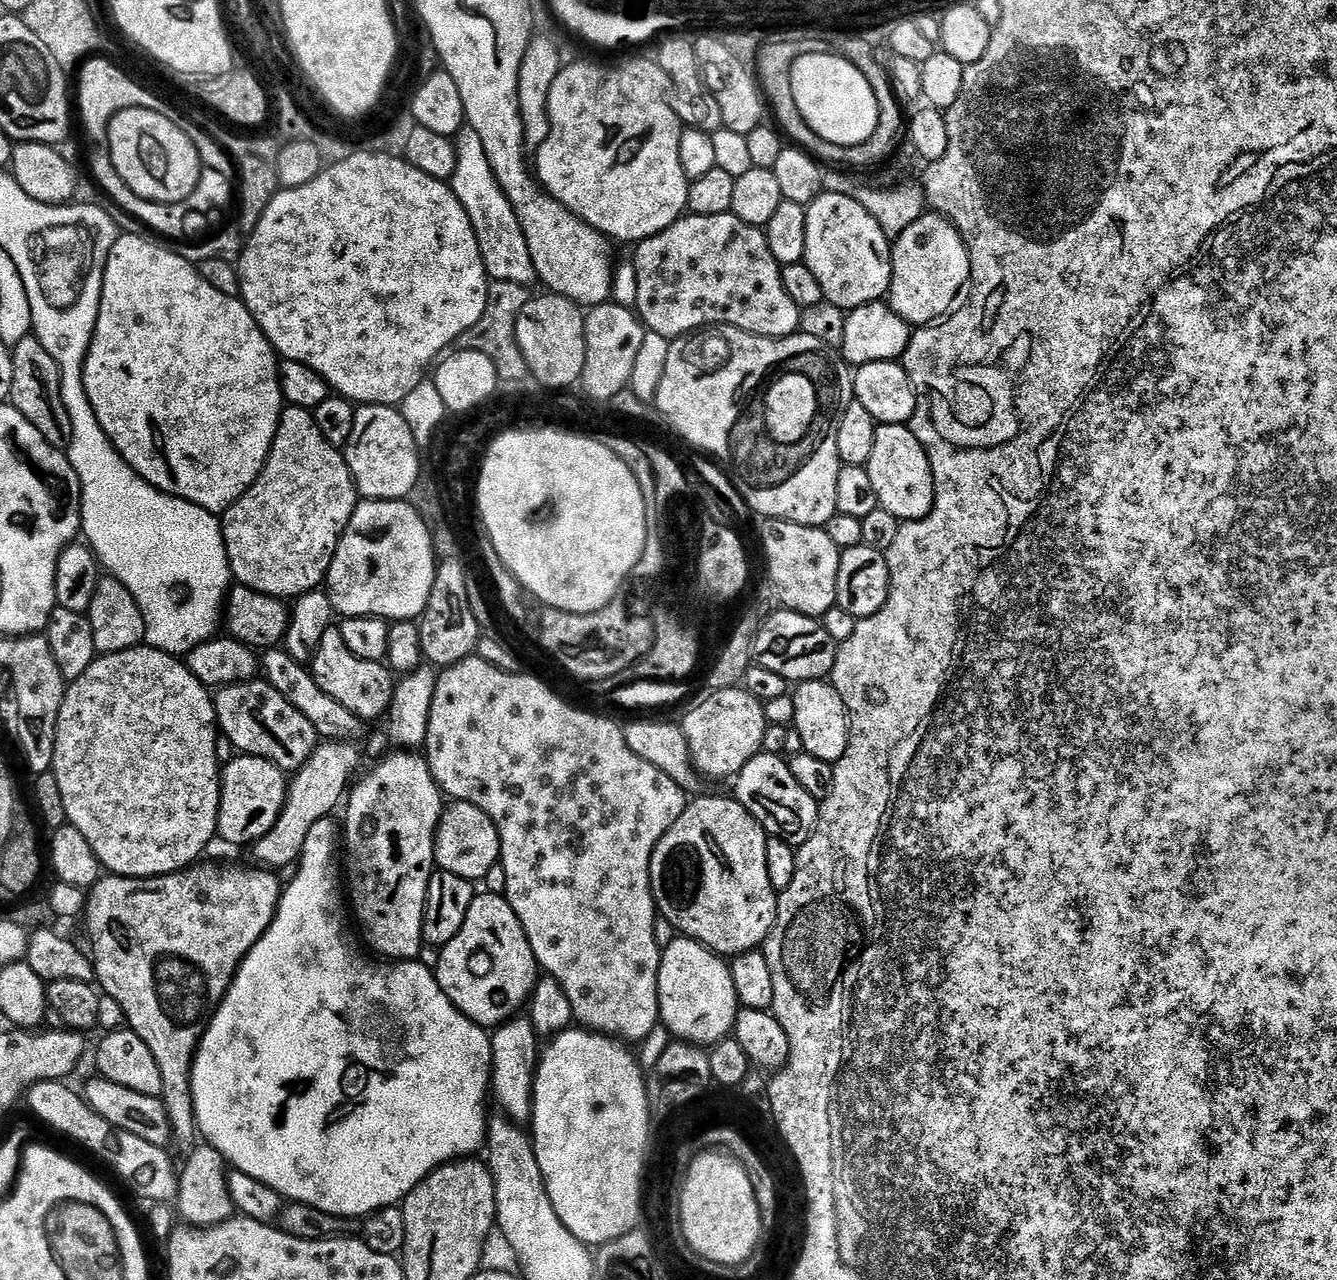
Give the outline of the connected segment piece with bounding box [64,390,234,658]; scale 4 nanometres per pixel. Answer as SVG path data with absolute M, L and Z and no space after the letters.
M83 390L70 392L64 404L72 423L72 440L68 444L66 455L80 479L83 539L87 547L96 553L103 571L111 579L122 582L122 586L134 594L134 602L138 602L138 610L142 610L144 619L144 644L149 648L169 652L171 656L183 657L200 643L217 635L216 616L218 620L228 590L234 584L228 551L224 545L221 517L177 496L167 496L153 484L147 484L120 457L120 452L105 436L90 406L90 398Z

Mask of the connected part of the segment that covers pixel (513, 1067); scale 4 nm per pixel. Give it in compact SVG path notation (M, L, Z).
M517 1014L504 1021L492 1033L492 1083L493 1097L497 1098L501 1108L513 1121L526 1122L532 1114L532 1081L534 1069L538 1063L540 1045L538 1030L529 1015Z

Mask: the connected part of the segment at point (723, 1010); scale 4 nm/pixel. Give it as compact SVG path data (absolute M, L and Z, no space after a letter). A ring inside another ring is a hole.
M676 938L669 948L665 947L661 951L658 970L658 1002L663 1027L668 1027L676 1035L673 1037L699 1046L712 1046L727 1037L735 1029L736 1018L742 1011L740 999L734 990L731 967L715 952L711 952L705 944L699 944L697 940L687 938Z

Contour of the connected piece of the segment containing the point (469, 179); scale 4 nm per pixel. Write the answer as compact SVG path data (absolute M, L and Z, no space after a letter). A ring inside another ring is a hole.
M465 126L456 133L454 143L456 169L452 175L450 187L458 198L458 202L462 202L474 226L474 234L478 238L478 250L482 254L485 270L488 271L492 280L531 285L537 279L537 275L534 262L530 258L530 246L526 246L526 234L522 234L518 214L514 214L514 206L506 198L486 158L482 138L478 138L478 134L474 134L472 128Z

